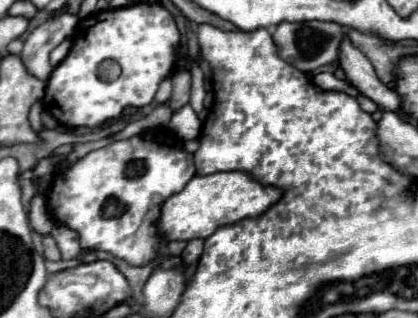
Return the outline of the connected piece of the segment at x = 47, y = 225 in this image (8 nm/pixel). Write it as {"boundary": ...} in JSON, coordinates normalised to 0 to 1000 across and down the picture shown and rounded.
{"boundary":[[[89,613],[89,619],[79,626],[79,638],[74,638],[69,708],[74,708],[84,726],[93,726],[98,739],[122,733],[122,720],[127,720],[127,708],[132,708],[132,695],[127,695],[127,682],[117,676],[117,664],[112,664],[108,632],[103,632],[98,613]]]}

